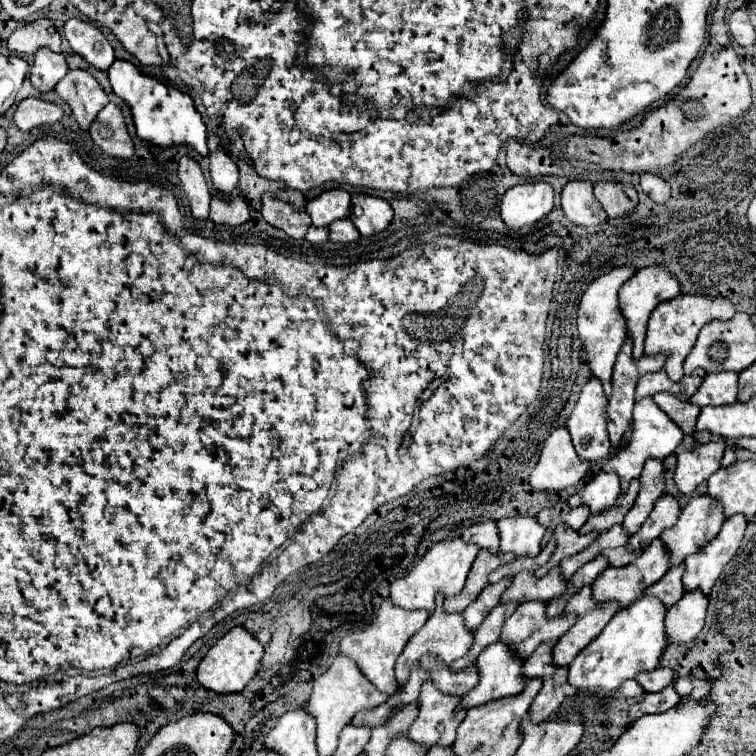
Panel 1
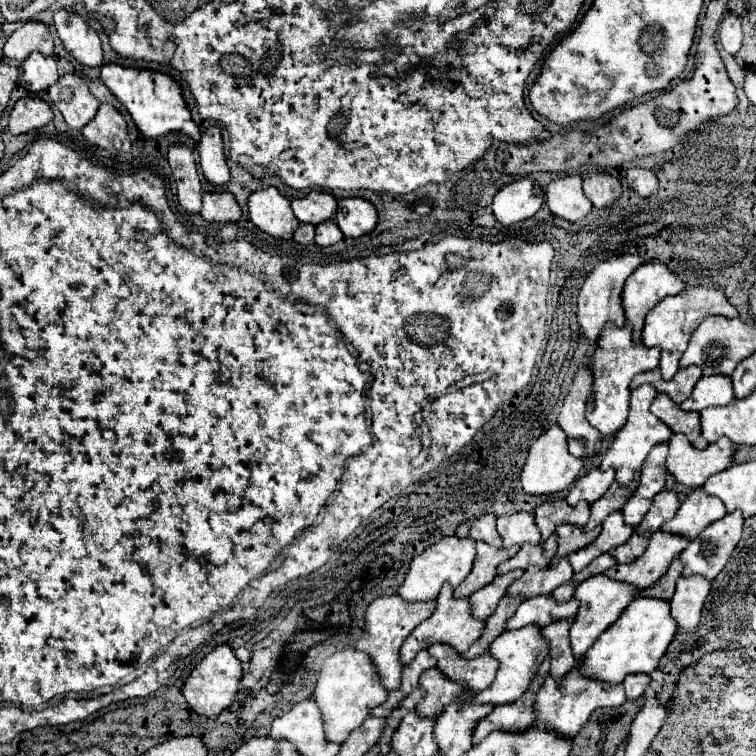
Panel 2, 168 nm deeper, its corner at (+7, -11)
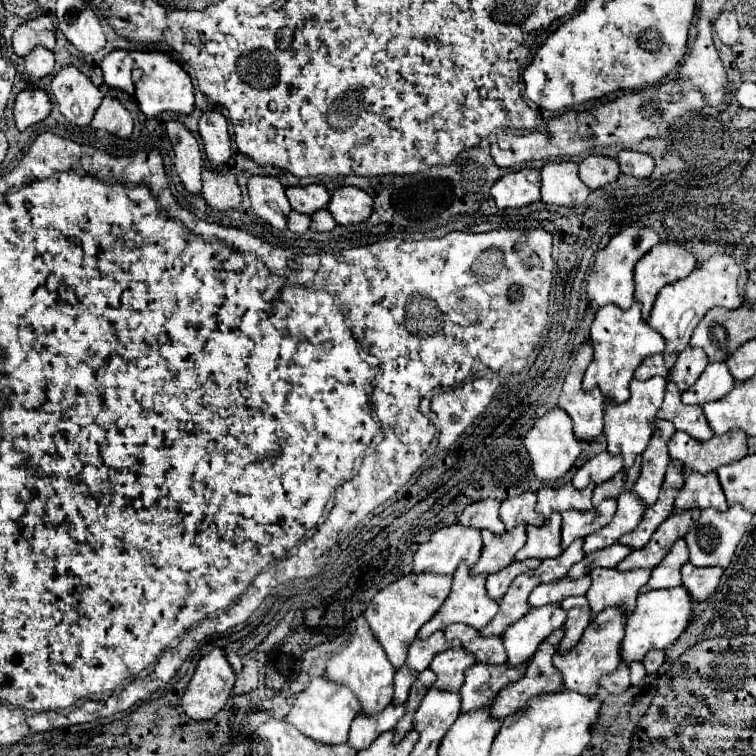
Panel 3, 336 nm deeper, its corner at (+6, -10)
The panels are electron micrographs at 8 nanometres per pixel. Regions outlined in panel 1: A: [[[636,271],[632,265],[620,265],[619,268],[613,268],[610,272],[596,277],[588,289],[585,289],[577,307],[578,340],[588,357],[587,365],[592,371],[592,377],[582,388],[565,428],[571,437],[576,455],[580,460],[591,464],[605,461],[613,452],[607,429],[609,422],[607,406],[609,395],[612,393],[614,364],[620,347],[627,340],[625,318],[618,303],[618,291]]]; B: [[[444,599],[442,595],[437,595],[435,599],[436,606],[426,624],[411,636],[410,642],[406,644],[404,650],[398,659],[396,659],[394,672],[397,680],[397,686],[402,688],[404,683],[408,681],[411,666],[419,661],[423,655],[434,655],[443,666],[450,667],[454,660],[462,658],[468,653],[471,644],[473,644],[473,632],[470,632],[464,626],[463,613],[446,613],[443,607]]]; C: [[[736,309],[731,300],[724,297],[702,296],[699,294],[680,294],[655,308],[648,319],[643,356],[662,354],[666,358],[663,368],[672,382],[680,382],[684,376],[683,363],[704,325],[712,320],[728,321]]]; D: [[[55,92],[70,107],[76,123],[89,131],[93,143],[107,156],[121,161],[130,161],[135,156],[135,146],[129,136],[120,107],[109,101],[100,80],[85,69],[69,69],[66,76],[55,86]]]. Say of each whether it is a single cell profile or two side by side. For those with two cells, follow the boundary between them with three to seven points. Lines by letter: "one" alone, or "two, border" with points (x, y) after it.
A: two, border (592, 377), (594, 376), (599, 381), (603, 393), (608, 399)
B: one
C: one
D: two, border (109, 101), (95, 116), (89, 130)

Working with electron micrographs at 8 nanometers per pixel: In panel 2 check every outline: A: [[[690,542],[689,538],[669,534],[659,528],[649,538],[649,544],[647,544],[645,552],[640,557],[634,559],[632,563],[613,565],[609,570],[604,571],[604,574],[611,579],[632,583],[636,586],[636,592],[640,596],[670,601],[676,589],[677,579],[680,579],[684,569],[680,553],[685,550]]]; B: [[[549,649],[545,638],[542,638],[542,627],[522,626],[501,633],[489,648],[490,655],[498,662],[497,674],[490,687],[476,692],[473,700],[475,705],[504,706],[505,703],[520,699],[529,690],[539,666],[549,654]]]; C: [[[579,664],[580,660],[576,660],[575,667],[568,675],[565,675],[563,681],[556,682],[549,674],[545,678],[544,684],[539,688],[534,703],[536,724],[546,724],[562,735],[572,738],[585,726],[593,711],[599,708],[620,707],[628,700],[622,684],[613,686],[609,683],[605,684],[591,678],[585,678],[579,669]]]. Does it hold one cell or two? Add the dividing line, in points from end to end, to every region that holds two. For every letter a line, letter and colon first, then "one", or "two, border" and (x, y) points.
A: two, border (679, 556), (675, 557), (668, 564), (667, 570), (658, 580), (637, 592)
B: one
C: one

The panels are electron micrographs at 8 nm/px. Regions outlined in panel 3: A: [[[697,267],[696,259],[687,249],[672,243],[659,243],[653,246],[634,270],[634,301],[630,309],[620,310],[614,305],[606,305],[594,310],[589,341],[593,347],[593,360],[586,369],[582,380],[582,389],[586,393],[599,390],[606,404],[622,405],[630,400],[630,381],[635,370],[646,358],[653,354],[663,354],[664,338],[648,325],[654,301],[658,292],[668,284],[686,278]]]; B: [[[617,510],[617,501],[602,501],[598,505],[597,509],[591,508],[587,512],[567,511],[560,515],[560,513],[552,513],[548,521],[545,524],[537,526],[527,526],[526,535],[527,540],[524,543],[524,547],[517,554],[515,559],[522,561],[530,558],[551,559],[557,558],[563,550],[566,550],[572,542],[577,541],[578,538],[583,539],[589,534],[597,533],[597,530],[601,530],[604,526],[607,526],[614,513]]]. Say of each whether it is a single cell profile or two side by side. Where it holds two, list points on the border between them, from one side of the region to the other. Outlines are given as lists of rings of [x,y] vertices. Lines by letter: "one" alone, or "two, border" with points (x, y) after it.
A: two, border (635, 302), (640, 306), (641, 318), (646, 322)
B: two, border (561, 515), (560, 546), (563, 549)

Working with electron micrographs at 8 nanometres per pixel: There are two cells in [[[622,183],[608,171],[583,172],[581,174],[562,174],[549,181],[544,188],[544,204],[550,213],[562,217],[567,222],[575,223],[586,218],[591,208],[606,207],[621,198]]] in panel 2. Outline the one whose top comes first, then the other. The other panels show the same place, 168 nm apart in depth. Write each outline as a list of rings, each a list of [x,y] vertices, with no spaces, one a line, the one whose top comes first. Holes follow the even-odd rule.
[[[608,171],[583,172],[582,189],[594,207],[606,207],[621,198],[622,183]]]
[[[562,174],[544,188],[544,204],[550,213],[575,223],[586,218],[593,204],[582,189],[581,174]]]

